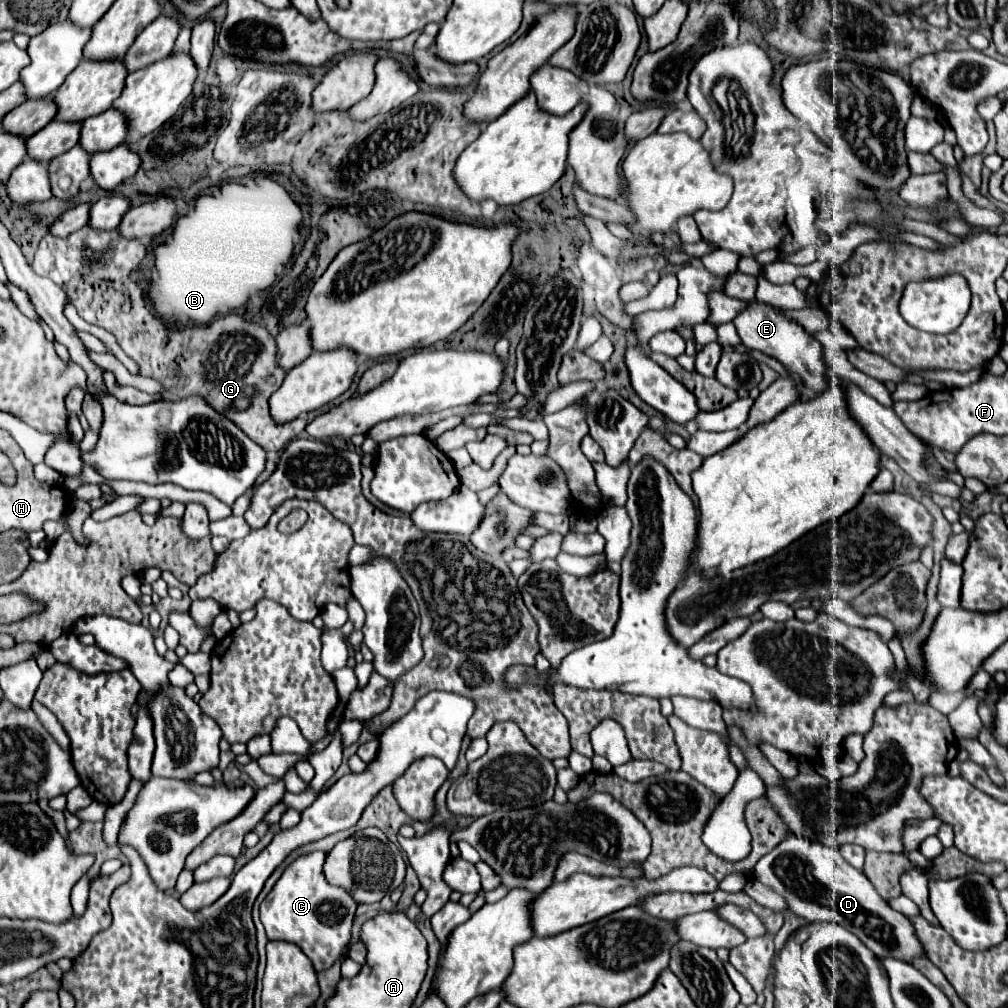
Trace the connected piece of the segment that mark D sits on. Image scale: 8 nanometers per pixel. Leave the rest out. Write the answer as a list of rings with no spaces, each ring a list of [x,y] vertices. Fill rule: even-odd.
[[[786,833],[786,837],[770,853],[760,857],[754,867],[754,877],[778,893],[792,913],[804,917],[806,921],[844,925],[878,957],[894,957],[908,963],[918,957],[926,957],[912,921],[906,915],[890,909],[868,877],[862,871],[852,869],[838,849],[810,841],[796,833]]]

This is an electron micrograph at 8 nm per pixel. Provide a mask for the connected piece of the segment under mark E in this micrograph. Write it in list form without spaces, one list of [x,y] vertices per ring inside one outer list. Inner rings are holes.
[[[754,299],[754,301],[748,301],[746,307],[734,317],[734,325],[738,329],[742,343],[748,349],[756,349],[768,357],[778,359],[790,373],[794,373],[800,379],[800,383],[808,391],[812,391],[810,395],[820,395],[830,387],[828,379],[832,371],[824,361],[824,347],[812,337],[810,331],[806,331],[802,325],[790,319],[782,309]]]

